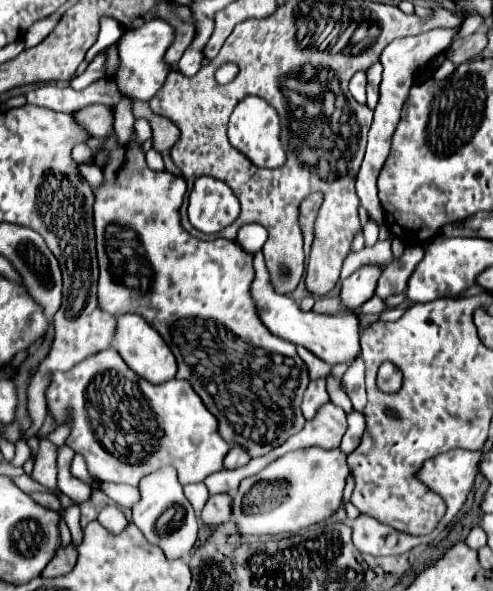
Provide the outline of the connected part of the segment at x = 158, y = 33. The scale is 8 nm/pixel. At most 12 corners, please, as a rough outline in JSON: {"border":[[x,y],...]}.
{"border":[[152,20],[121,36],[116,84],[150,100],[170,66],[172,28]]}

